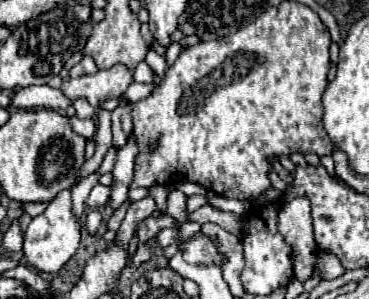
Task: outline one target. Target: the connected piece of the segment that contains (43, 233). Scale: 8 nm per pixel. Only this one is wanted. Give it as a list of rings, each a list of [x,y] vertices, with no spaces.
[[[71,190],[61,192],[55,200],[51,200],[49,208],[35,216],[27,230],[25,230],[25,244],[23,244],[23,254],[25,260],[31,268],[35,268],[37,272],[59,272],[59,268],[75,254],[75,250],[79,248],[79,240],[81,240],[81,224],[79,220],[75,220],[73,212],[71,212]]]

